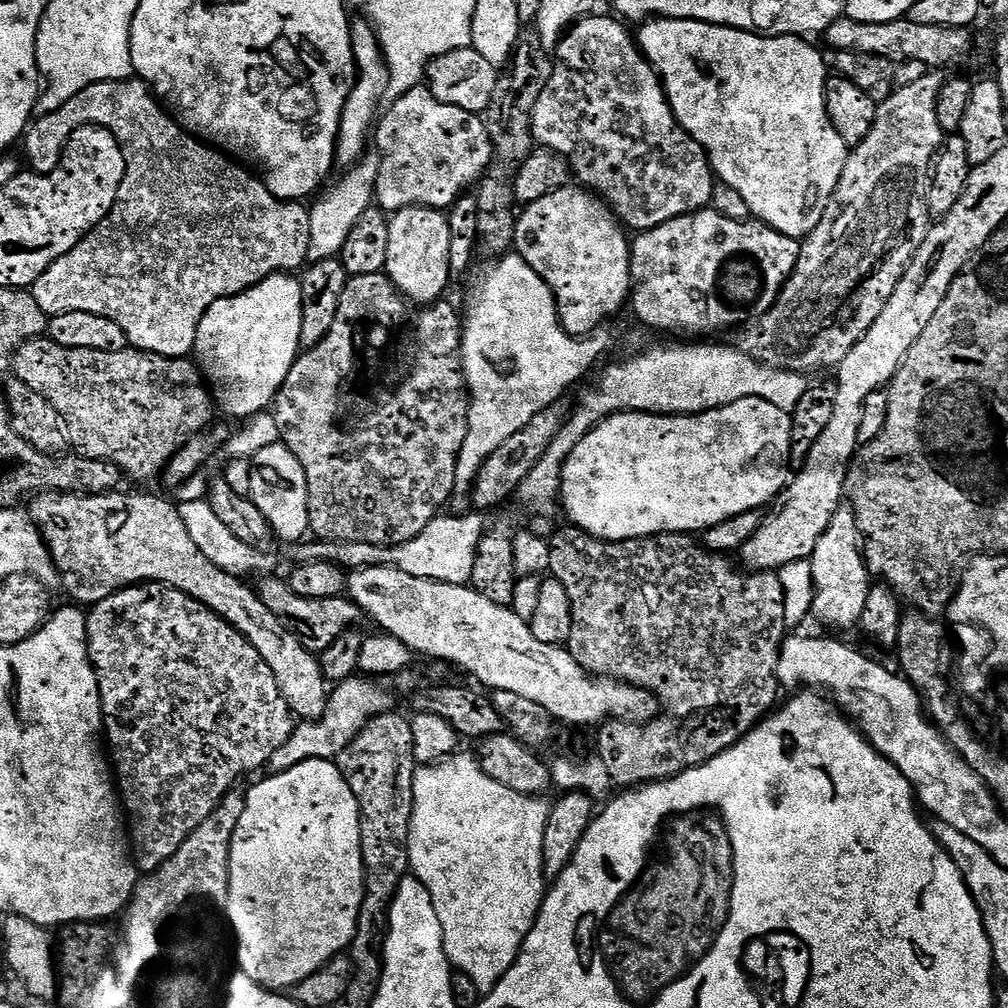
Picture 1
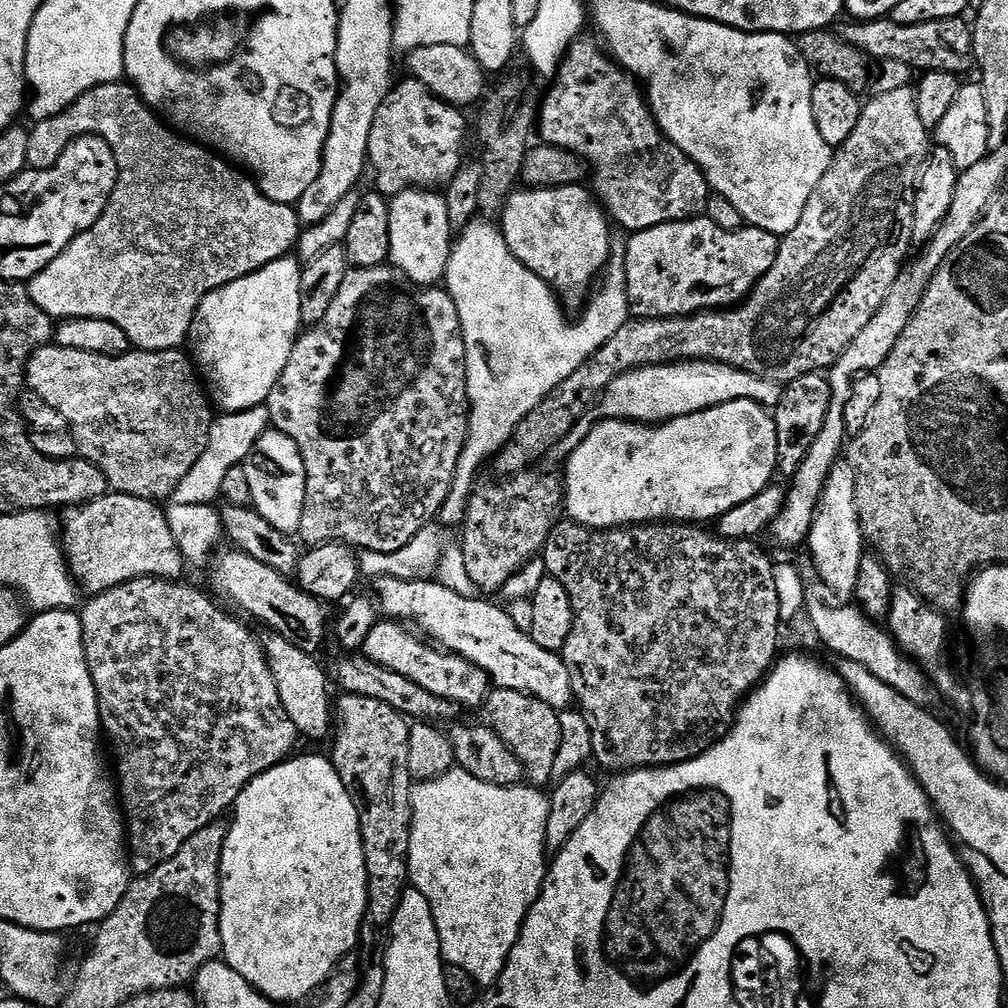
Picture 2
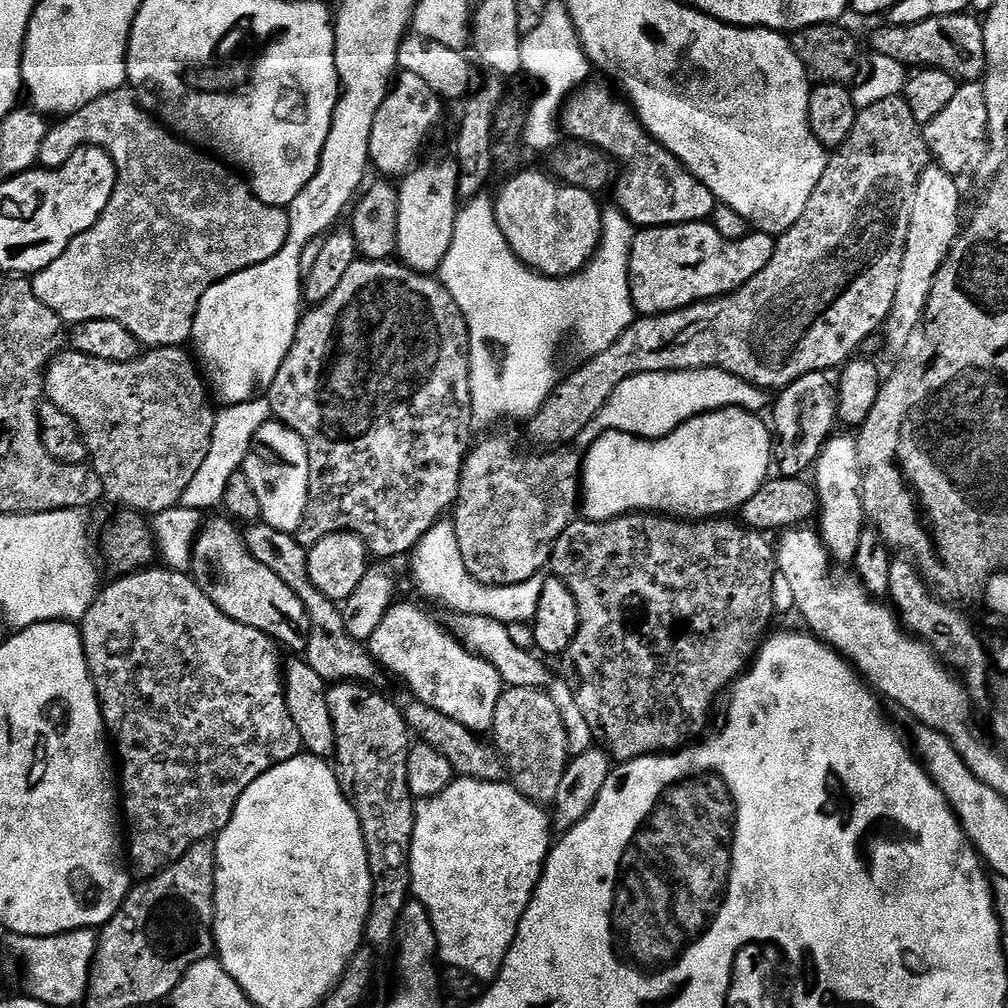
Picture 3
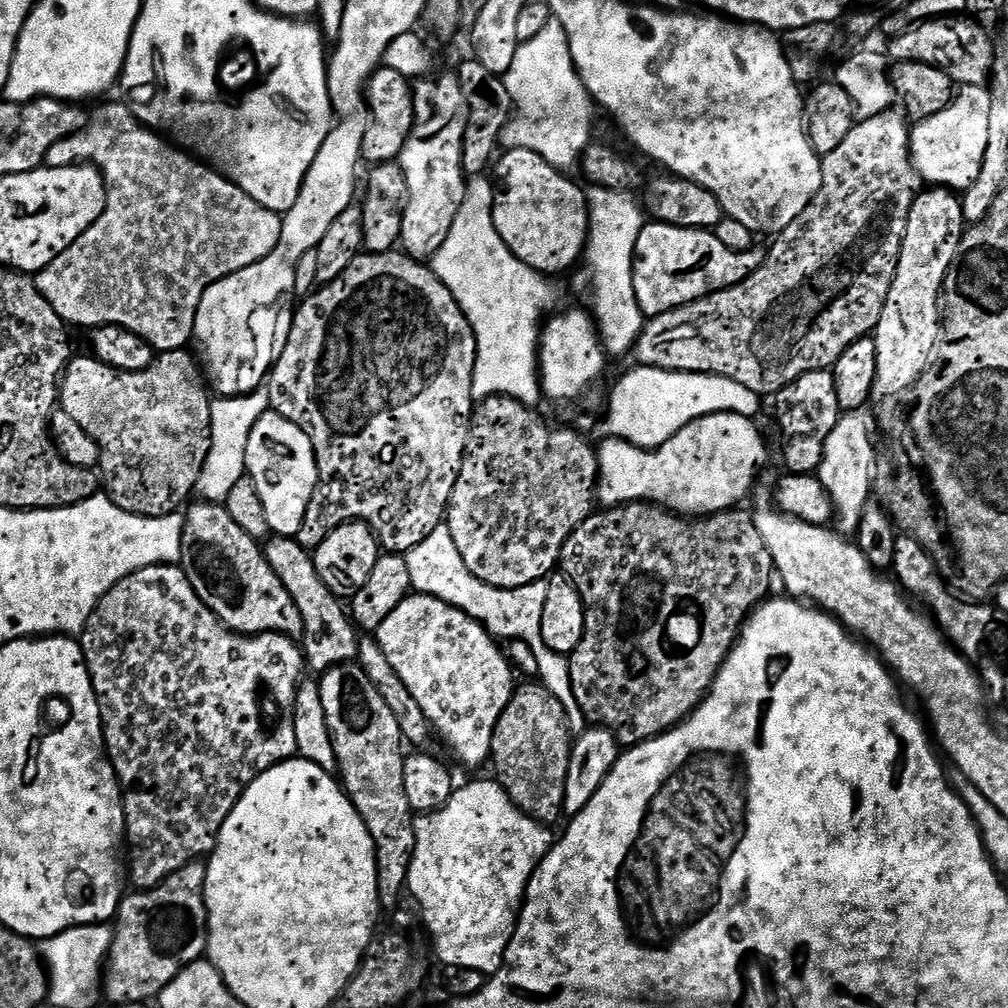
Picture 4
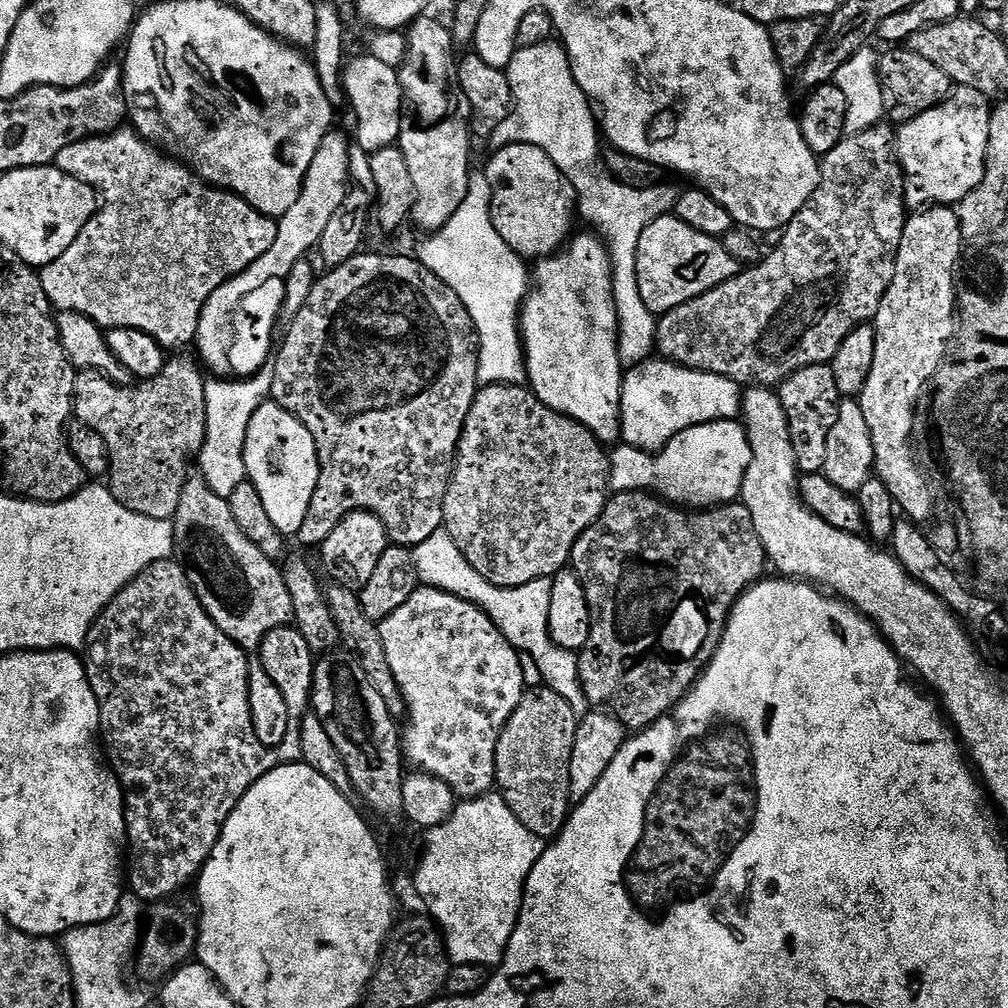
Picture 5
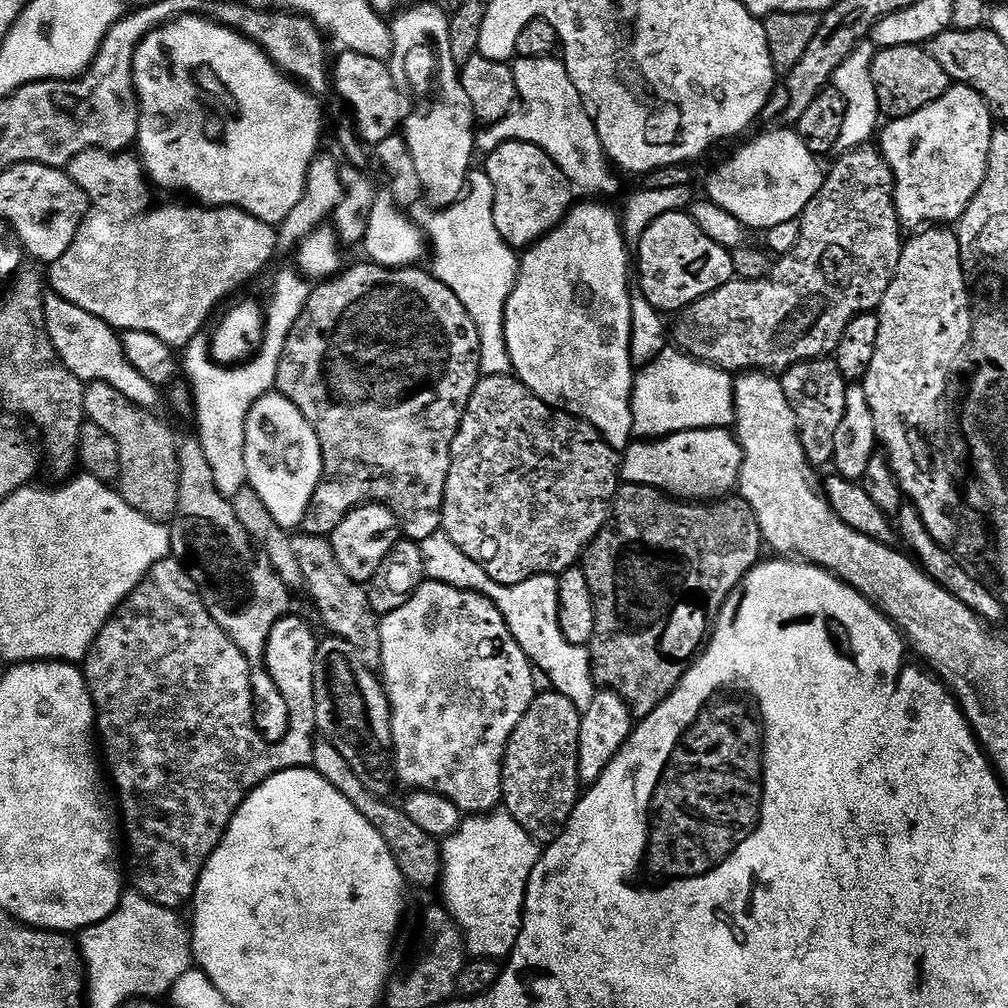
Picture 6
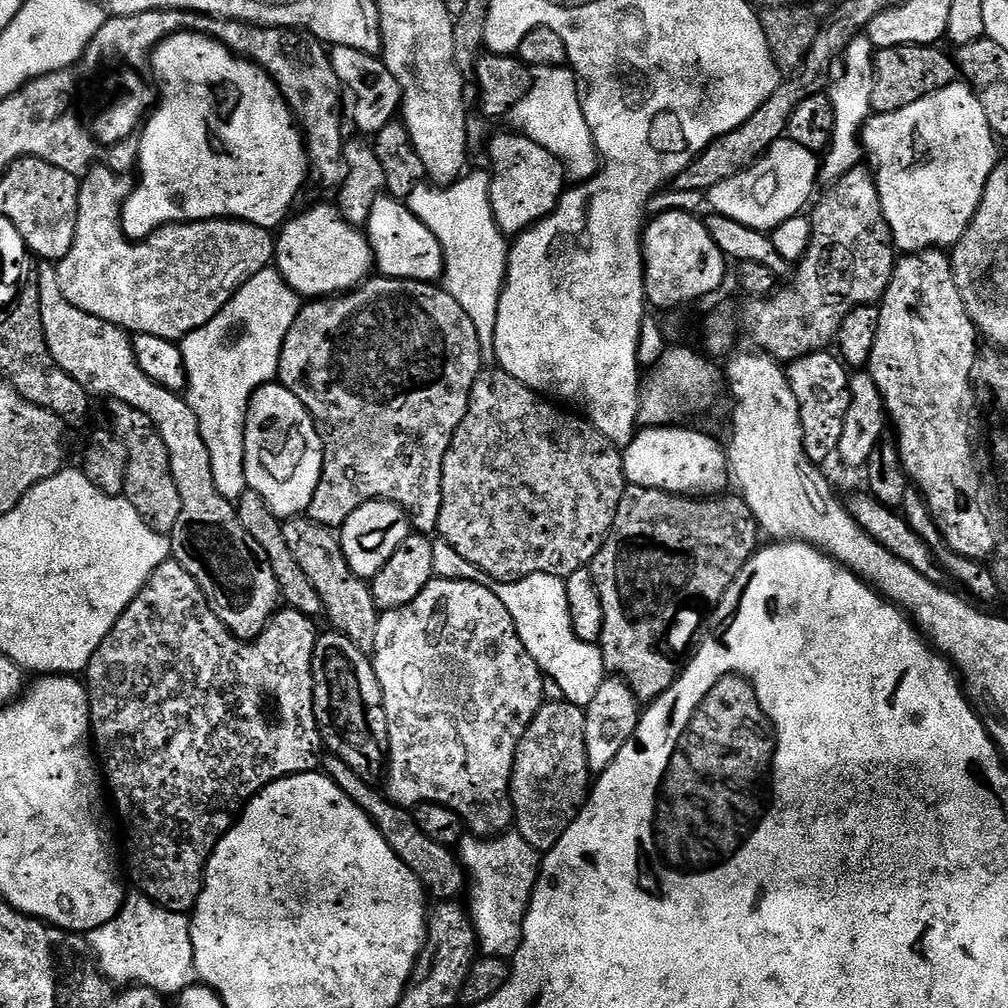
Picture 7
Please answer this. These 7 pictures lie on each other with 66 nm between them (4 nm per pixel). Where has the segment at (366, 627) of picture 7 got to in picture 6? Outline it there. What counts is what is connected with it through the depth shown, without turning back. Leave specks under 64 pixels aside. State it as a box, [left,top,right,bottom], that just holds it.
[292,531,382,669]

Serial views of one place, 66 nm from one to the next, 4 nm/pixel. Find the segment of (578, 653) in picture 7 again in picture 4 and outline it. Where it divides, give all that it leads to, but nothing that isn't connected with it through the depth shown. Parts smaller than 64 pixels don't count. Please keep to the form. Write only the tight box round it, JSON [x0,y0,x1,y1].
[406,526,590,737]

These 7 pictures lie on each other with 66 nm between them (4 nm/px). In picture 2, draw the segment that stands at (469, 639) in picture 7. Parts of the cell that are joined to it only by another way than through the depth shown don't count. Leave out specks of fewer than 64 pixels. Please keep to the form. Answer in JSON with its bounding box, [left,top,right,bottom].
[362,618,490,709]

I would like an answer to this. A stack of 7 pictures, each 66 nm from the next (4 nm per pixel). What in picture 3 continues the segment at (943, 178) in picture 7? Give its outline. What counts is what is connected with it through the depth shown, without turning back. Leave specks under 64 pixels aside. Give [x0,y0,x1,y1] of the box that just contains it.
[922,83,988,178]

